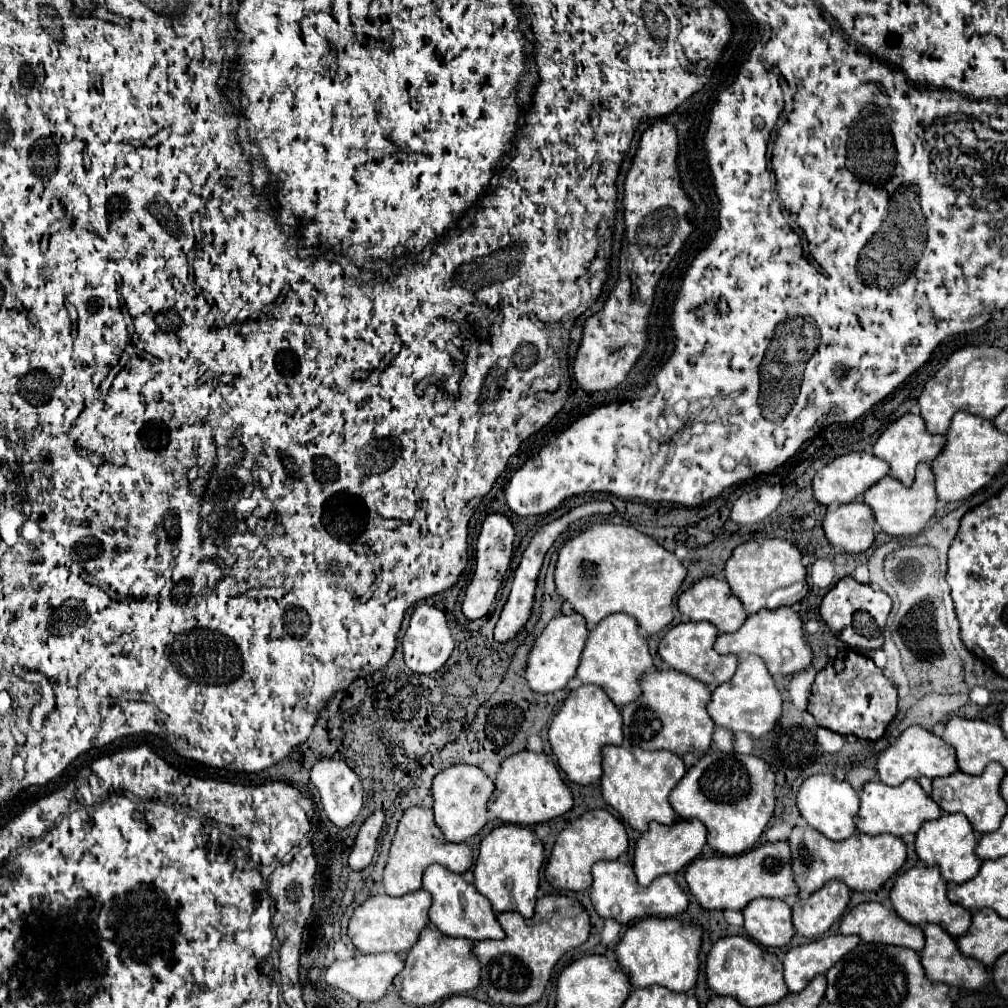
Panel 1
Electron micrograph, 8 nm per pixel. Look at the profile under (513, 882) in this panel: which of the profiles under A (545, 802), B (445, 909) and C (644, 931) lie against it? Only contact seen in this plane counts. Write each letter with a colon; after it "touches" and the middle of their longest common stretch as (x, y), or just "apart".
A: touches (516, 824)
B: touches (486, 898)
C: apart

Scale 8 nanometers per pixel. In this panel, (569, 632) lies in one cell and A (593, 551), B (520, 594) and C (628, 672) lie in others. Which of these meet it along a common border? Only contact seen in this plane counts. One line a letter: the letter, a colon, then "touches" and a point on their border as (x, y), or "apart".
A: touches (583, 619)
B: apart
C: touches (581, 652)

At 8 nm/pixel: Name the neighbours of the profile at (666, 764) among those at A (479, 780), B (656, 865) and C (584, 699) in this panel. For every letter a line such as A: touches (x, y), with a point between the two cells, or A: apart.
A: apart
B: touches (659, 823)
C: touches (601, 757)

